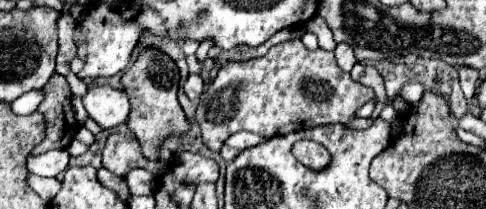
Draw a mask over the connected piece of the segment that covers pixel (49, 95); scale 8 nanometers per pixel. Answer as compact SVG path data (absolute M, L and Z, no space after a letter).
M54 74L52 80L42 88L44 100L38 110L46 116L46 138L32 150L32 156L38 156L48 150L64 150L70 146L72 138L78 132L78 122L72 110L72 90L64 76Z

